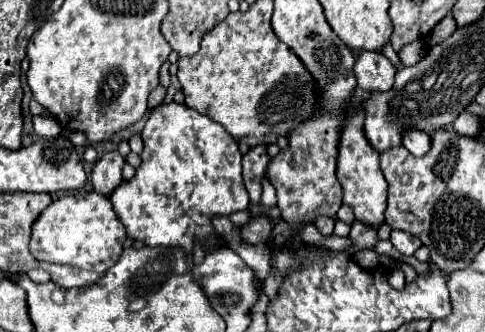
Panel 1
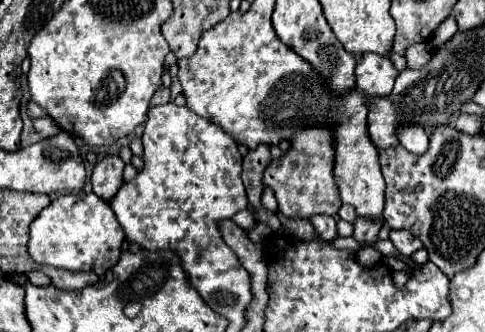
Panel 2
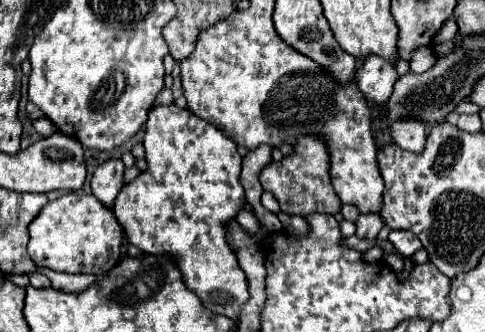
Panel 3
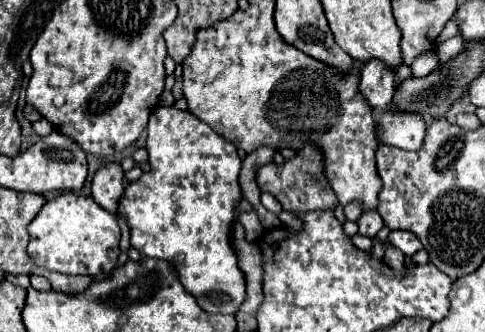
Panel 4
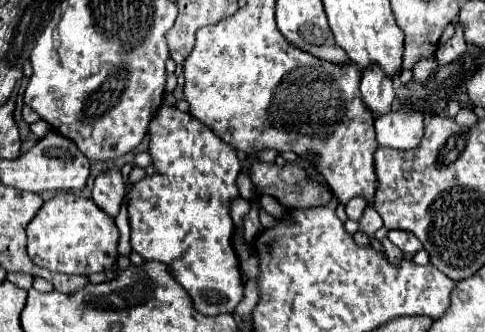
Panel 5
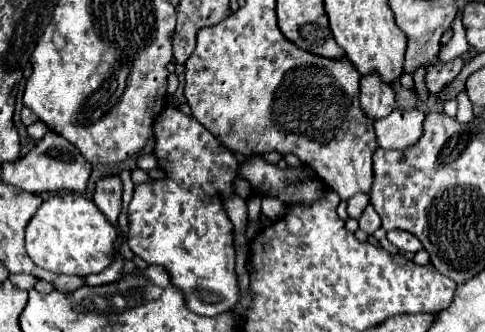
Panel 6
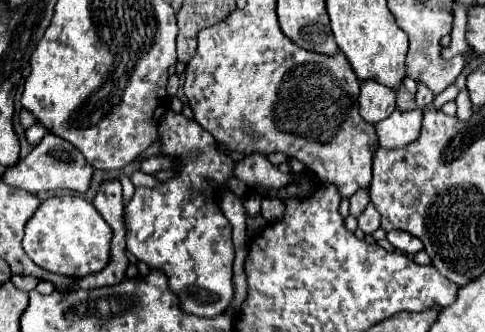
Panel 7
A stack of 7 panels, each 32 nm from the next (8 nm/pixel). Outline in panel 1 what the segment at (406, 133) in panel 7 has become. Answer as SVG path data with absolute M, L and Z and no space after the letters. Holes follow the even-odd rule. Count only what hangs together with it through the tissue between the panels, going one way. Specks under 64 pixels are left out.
M406 132L402 146L414 156L424 156L430 150L430 136L424 132Z

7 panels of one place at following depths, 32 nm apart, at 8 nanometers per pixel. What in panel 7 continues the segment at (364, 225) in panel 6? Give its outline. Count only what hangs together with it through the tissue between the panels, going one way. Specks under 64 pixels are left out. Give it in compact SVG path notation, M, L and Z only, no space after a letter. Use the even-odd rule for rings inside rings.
M368 204L366 210L358 216L358 224L360 224L360 230L364 230L366 234L372 234L374 230L380 228L380 214L372 204Z

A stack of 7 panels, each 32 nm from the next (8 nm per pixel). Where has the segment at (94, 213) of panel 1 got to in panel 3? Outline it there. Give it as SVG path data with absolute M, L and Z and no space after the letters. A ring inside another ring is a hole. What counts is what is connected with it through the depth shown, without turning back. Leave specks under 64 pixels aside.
M68 192L44 206L40 214L32 220L28 254L40 268L52 268L70 274L102 274L106 270L106 254L108 270L118 264L122 236L124 232L114 212L108 206L104 206L94 194Z

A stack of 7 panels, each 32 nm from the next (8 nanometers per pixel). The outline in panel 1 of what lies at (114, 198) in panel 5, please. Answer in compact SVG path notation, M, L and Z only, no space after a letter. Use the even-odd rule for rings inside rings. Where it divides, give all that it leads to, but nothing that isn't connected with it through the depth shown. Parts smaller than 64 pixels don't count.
M118 150L106 152L94 166L92 170L92 184L94 190L100 194L110 196L112 188L116 188L116 184L122 182L122 166L124 166L124 158L120 156Z

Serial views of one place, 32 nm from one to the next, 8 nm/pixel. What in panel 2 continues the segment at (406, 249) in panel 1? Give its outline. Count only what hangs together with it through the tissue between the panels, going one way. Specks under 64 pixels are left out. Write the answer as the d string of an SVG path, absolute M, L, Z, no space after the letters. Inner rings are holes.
M392 230L390 232L390 242L404 256L412 256L418 248L422 248L422 242L416 236L412 236L410 232L404 232L404 230Z

